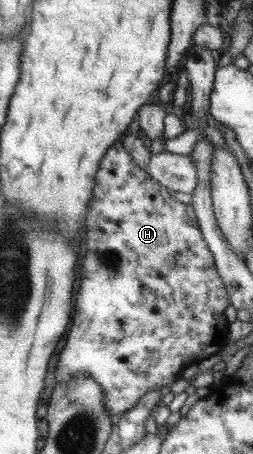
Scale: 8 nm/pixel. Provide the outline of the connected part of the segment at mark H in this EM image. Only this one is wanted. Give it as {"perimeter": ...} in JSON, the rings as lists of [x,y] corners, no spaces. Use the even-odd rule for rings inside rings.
{"perimeter":[[[120,140],[112,143],[107,152],[104,152],[90,195],[92,195],[92,198],[88,200],[89,210],[85,213],[84,222],[86,227],[86,238],[84,238],[86,253],[84,259],[80,262],[80,287],[77,291],[77,299],[73,303],[76,311],[71,320],[72,323],[68,330],[64,350],[60,352],[56,362],[56,370],[54,371],[55,386],[64,386],[72,378],[82,376],[82,374],[90,376],[102,390],[102,404],[104,404],[106,412],[110,412],[112,418],[115,419],[116,415],[127,412],[129,408],[132,408],[138,402],[138,399],[148,391],[158,391],[162,386],[170,386],[172,382],[179,378],[179,374],[184,368],[192,364],[198,364],[201,360],[215,355],[227,345],[229,322],[224,317],[224,308],[229,305],[229,300],[227,292],[218,277],[213,256],[208,250],[196,223],[193,209],[187,204],[180,204],[170,196],[168,190],[152,181],[144,171],[133,164]]]}

